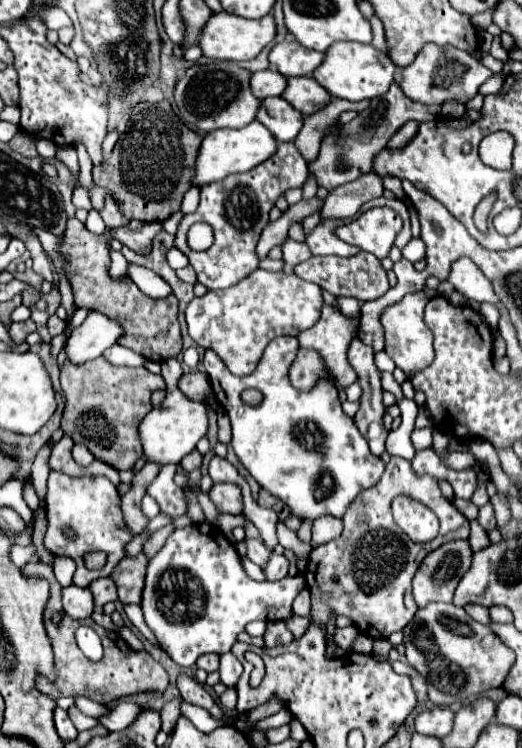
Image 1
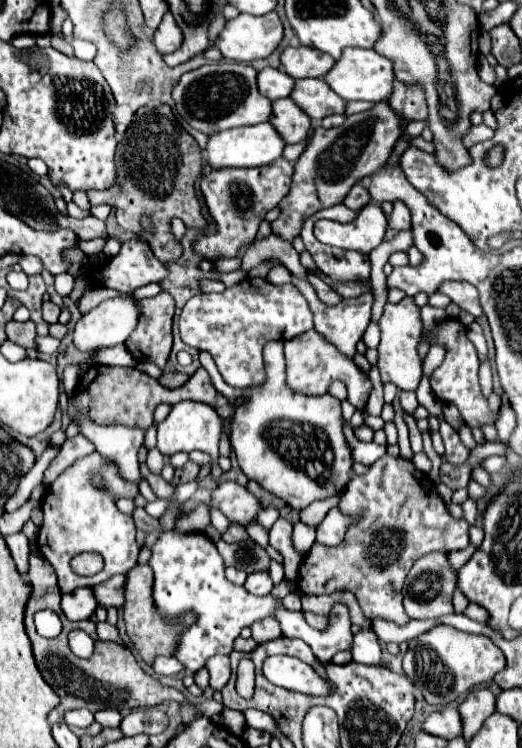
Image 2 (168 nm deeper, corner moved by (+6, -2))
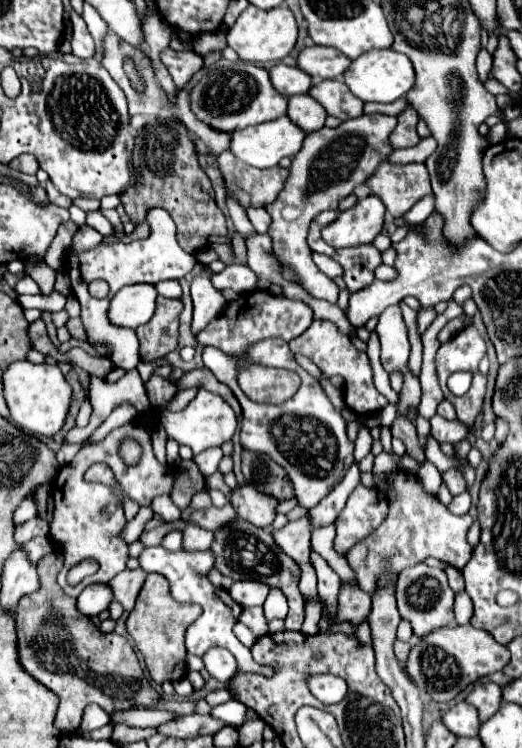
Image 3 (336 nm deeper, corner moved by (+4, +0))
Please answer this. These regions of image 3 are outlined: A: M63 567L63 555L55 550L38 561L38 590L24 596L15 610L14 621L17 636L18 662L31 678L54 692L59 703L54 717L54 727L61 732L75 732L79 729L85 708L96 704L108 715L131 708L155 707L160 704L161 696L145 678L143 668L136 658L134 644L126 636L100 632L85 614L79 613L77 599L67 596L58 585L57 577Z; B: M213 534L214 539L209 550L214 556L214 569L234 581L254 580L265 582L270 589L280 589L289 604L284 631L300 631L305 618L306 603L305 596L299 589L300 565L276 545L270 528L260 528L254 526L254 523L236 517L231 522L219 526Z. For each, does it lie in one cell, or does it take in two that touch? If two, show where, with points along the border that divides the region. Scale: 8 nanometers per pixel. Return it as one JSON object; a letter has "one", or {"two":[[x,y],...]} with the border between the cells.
{"A":"one","B":"one"}

